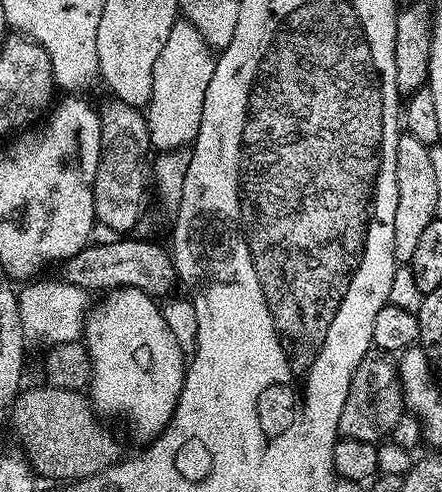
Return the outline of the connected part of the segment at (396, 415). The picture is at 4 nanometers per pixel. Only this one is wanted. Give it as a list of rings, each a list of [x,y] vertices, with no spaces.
[[[371,349],[361,356],[361,364],[349,380],[349,396],[341,407],[339,432],[344,438],[380,443],[390,435],[391,430],[405,413],[403,385],[399,382],[399,367],[396,359],[386,350]]]

